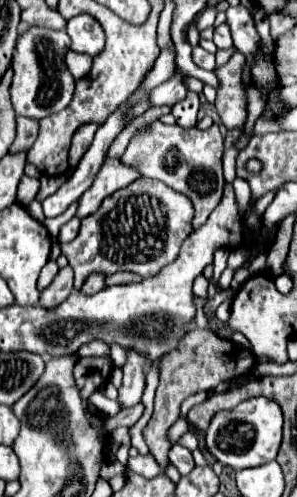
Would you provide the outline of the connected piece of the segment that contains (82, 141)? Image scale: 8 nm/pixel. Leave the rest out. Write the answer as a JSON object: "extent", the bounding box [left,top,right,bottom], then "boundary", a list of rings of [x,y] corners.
{"extent":[70,123,98,165],"boundary":[[[86,123],[86,125],[82,125],[82,127],[74,133],[72,149],[70,149],[70,163],[72,163],[72,165],[76,165],[76,163],[82,159],[82,155],[88,151],[96,129],[98,129],[96,123]]]}

